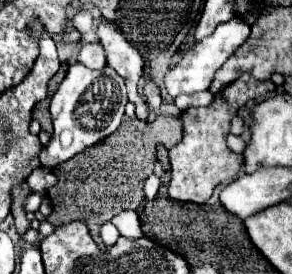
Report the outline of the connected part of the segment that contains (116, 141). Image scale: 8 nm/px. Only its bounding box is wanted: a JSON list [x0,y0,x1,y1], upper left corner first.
[48,115,183,245]

